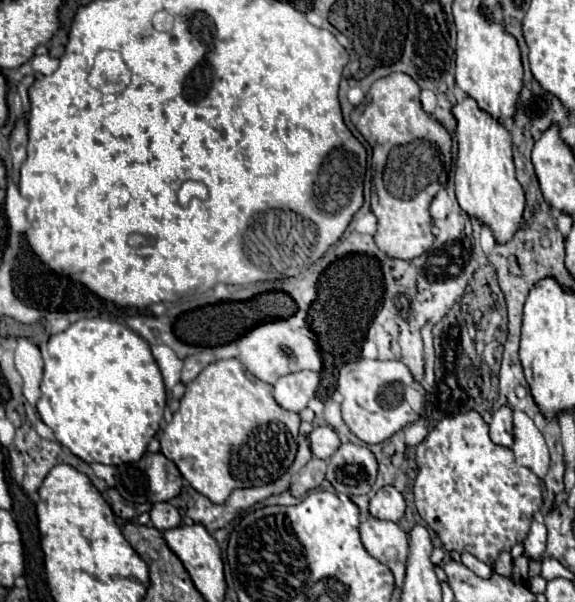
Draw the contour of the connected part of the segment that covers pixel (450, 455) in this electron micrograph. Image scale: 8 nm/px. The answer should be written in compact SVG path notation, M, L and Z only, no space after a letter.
M476 411L442 419L428 437L416 447L418 477L414 481L416 509L426 525L436 531L448 551L468 551L486 565L494 565L502 549L510 551L512 545L522 543L528 535L534 511L542 505L540 479L522 465L516 465L514 453L490 441L488 425Z

